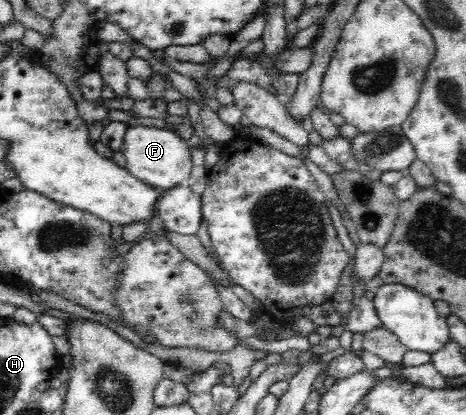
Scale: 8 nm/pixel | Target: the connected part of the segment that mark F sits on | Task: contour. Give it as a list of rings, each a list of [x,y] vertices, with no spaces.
[[[128,125],[119,150],[126,159],[126,170],[136,179],[159,191],[183,184],[192,168],[191,149],[178,133],[146,125]]]

